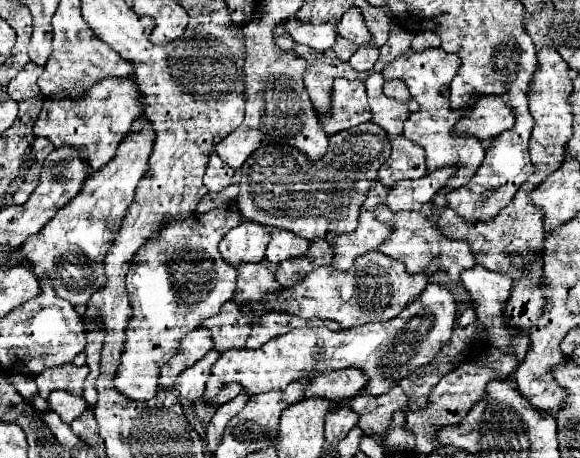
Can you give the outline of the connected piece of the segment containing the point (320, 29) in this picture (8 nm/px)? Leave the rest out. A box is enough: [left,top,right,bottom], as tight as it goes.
[285,18,337,52]

